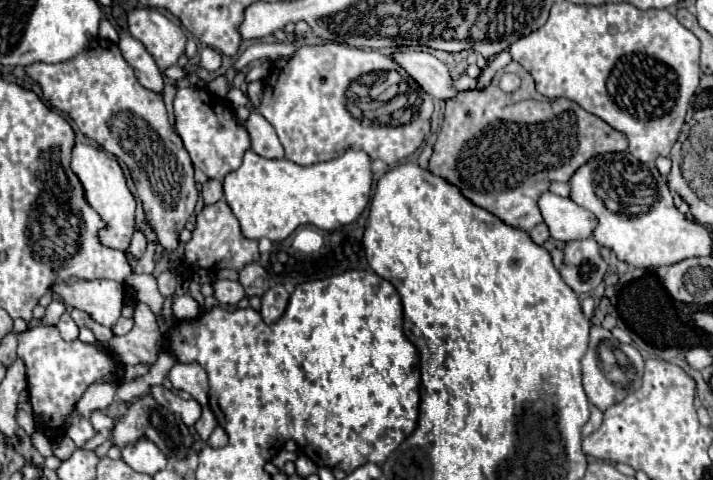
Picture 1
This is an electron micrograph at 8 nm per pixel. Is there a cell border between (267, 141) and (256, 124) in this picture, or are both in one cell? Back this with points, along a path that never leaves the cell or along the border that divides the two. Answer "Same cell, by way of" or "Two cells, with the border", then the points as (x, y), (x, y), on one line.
Same cell, by way of (263, 132)

